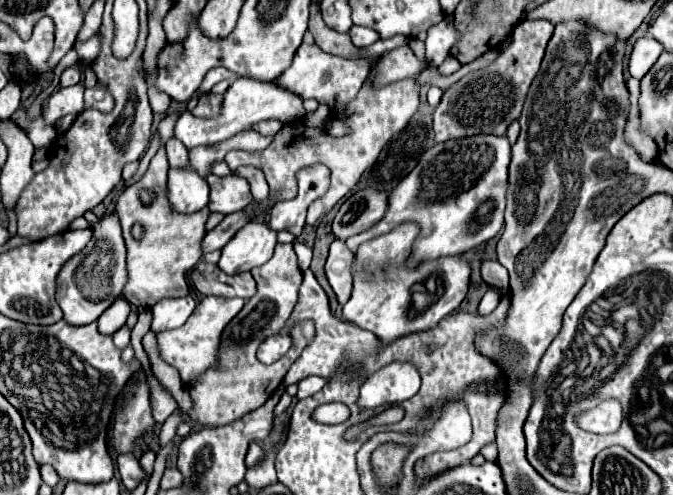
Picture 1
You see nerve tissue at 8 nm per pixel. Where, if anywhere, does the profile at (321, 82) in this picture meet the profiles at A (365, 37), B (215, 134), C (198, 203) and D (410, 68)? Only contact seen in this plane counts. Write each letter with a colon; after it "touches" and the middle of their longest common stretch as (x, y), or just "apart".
A: touches (369, 45)
B: touches (287, 90)
C: apart
D: touches (385, 53)

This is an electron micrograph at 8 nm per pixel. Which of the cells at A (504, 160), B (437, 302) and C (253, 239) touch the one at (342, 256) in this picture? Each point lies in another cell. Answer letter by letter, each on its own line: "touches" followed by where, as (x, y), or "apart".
A: touches (349, 247)
B: touches (351, 289)
C: apart

